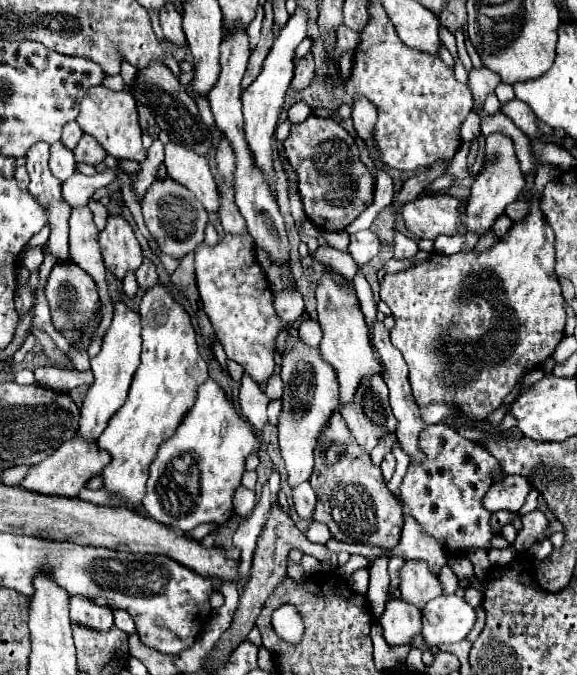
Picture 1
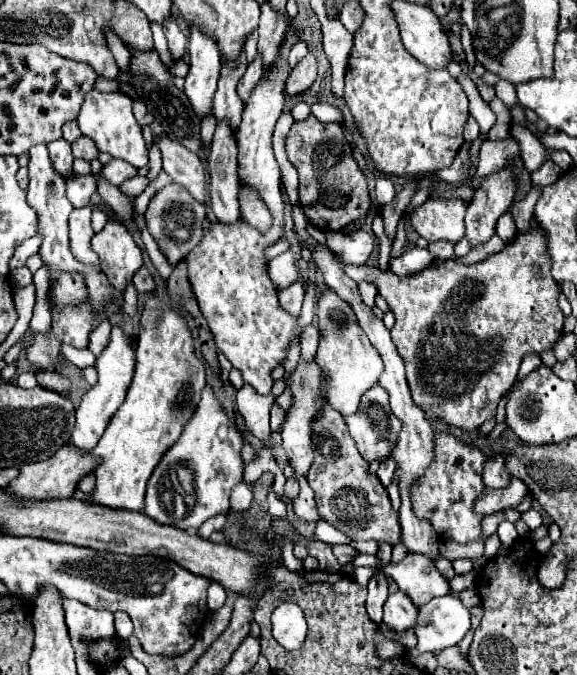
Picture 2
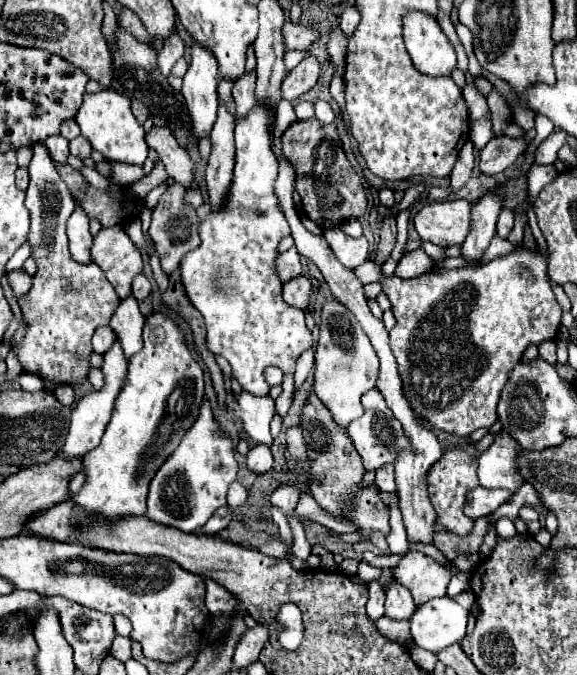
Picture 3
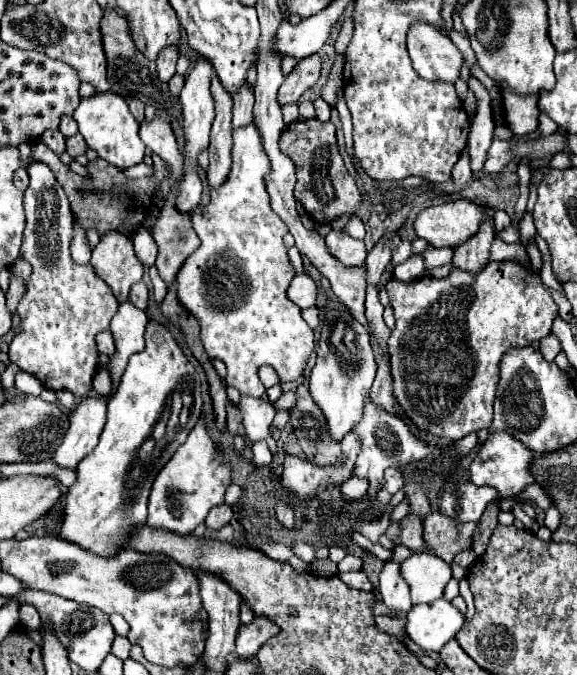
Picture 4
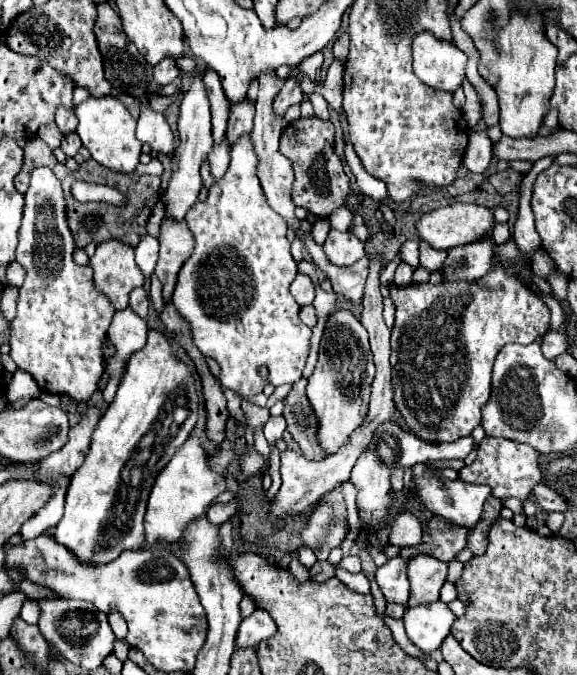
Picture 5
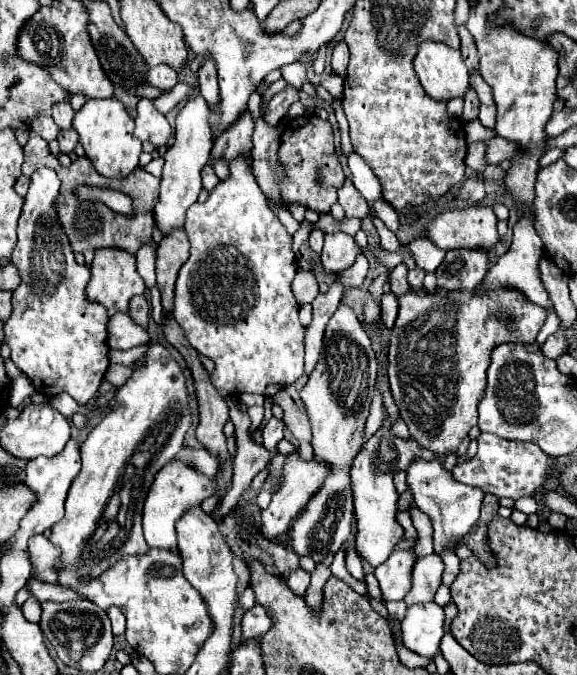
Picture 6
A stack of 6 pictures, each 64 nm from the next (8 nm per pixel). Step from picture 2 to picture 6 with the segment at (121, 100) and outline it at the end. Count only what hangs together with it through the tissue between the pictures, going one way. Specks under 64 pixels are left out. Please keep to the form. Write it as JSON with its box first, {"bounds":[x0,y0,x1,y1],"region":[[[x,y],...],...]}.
{"bounds":[74,100,142,178],"region":[[[86,100],[86,104],[74,114],[74,130],[80,134],[80,144],[100,174],[110,178],[124,178],[134,168],[138,168],[142,142],[134,138],[134,120],[120,100]]]}

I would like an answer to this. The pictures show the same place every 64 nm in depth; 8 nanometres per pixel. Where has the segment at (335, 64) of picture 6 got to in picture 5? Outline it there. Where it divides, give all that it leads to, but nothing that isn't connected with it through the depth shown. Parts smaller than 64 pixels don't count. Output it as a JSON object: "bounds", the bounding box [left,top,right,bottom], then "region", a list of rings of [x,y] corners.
{"bounds":[334,32,350,60],"region":[[[348,32],[340,34],[340,38],[334,42],[334,56],[336,56],[336,58],[346,60],[346,56],[348,56],[348,42],[350,42]]]}

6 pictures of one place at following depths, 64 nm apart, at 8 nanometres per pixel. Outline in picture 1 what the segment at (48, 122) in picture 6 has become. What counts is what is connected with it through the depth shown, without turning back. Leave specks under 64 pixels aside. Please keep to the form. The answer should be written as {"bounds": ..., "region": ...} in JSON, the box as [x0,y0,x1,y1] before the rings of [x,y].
{"bounds":[50,142,76,182],"region":[[[60,142],[52,144],[50,146],[50,170],[52,170],[52,174],[60,182],[66,182],[74,174],[74,168],[76,168],[74,154],[68,148],[62,148]]]}

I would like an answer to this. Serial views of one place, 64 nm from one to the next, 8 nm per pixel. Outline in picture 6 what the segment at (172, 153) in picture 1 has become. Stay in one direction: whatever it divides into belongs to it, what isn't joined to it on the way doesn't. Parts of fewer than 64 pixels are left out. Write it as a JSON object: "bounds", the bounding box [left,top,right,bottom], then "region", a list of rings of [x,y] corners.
{"bounds":[134,98,172,148],"region":[[[140,98],[140,102],[138,102],[138,116],[136,116],[134,136],[142,142],[148,140],[156,148],[162,148],[162,146],[166,148],[168,140],[172,136],[172,128],[168,124],[168,120],[164,118],[164,114],[160,114],[152,106],[152,100],[148,100],[148,98]]]}

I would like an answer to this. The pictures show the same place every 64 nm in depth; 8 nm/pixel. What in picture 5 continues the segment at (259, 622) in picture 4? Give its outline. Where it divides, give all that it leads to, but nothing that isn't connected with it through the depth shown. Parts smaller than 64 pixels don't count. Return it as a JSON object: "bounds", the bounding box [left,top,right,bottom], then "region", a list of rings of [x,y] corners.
{"bounds":[236,608,276,648],"region":[[[256,608],[256,612],[248,618],[242,620],[240,628],[238,628],[238,636],[236,636],[236,646],[238,648],[256,648],[264,638],[274,636],[276,632],[276,624],[270,618],[270,614],[266,610]]]}

